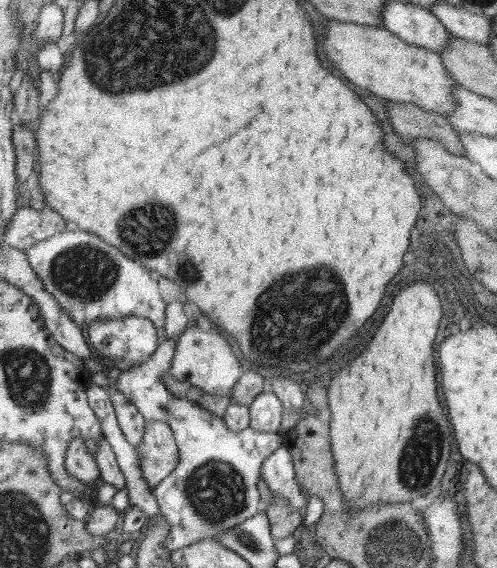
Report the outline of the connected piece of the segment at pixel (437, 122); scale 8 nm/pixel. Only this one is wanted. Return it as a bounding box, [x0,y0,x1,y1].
[386,102,467,158]

